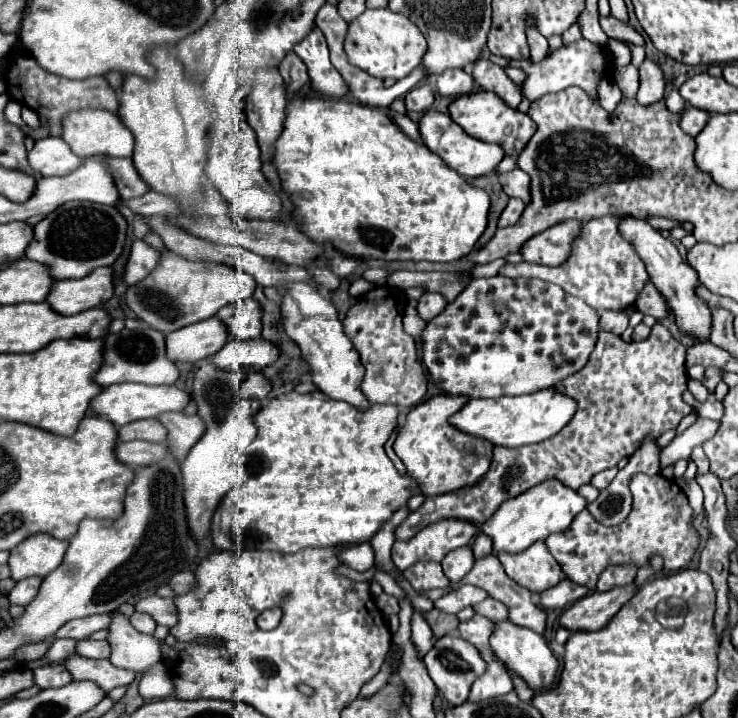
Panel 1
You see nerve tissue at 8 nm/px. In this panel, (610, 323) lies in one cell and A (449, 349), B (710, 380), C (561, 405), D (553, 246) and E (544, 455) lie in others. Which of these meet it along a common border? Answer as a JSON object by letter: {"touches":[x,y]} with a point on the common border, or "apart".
{"A":{"touches":[599,320]},"B":"apart","C":"apart","D":"apart","E":{"touches":[611,332]}}

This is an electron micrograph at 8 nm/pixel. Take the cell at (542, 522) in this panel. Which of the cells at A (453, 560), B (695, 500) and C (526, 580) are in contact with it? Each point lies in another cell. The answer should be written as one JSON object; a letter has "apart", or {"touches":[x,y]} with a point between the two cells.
{"A":"apart","B":"apart","C":{"touches":[520,551]}}

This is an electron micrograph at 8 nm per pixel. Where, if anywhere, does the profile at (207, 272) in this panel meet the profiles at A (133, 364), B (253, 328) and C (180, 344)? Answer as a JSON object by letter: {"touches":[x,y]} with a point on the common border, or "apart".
{"A":{"touches":[153,328]},"B":{"touches":[233,302]},"C":{"touches":[190,325]}}

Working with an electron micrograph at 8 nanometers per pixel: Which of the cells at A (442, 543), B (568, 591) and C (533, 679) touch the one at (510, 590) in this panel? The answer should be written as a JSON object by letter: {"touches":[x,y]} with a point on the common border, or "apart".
{"A":"apart","B":{"touches":[540,604]},"C":{"touches":[525,627]}}

